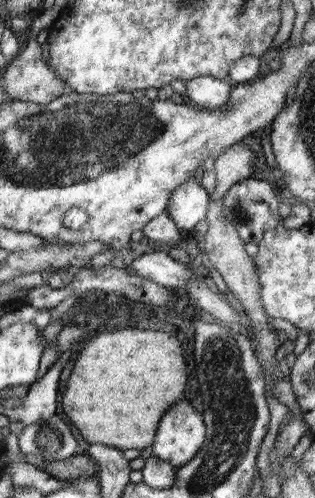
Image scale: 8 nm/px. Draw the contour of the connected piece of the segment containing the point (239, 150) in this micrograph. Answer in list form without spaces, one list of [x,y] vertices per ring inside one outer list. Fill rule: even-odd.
[[[234,144],[220,154],[214,162],[216,187],[210,196],[211,202],[223,198],[235,184],[247,177],[256,175],[256,154],[246,145]]]

